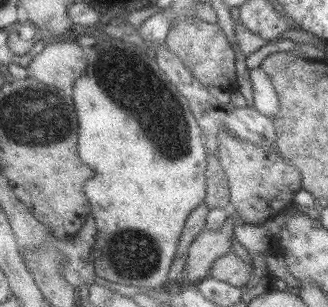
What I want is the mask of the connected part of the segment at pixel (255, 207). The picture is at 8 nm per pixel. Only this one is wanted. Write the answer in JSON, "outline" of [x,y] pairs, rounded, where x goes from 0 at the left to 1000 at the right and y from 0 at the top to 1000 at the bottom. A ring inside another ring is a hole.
{"outline":[[[683,410],[659,443],[659,498],[698,612],[698,678],[744,730],[784,730],[811,710],[875,687],[893,671],[893,642],[921,609],[915,564],[860,521],[817,472],[774,472],[707,450]]]}

